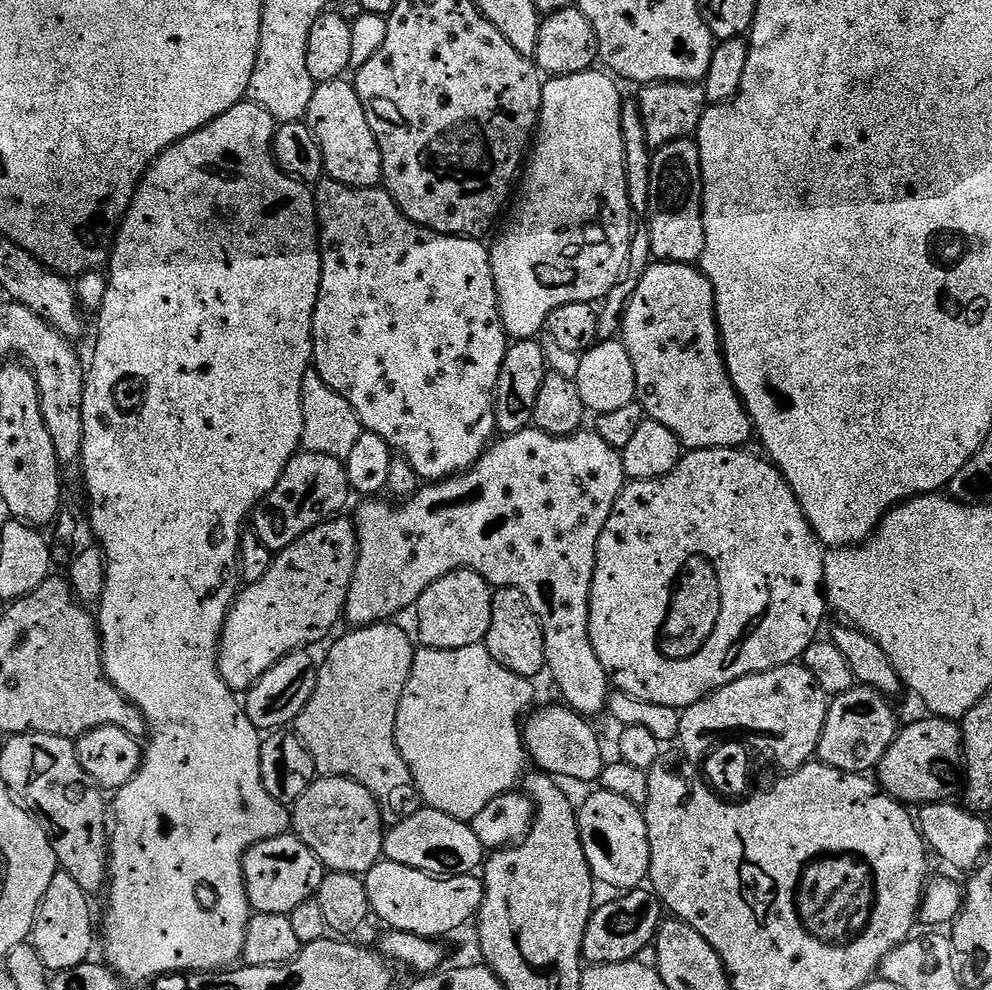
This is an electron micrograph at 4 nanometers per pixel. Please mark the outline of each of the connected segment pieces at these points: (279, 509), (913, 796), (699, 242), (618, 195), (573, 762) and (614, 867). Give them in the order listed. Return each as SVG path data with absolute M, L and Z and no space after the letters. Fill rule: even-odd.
M299 451L280 478L274 490L266 497L266 502L256 505L250 517L251 531L273 553L290 546L299 536L306 534L314 526L333 519L348 504L350 489L344 461L313 452Z
M929 715L928 720L916 720L899 729L896 740L886 750L880 760L878 783L889 796L905 806L923 806L925 804L943 804L951 801L952 796L961 791L964 771L964 734L961 725L954 720L943 720L941 716Z
M695 139L675 140L653 151L646 223L648 244L657 261L695 265L702 258L706 246L704 187L702 158Z
M589 70L569 76L553 76L544 84L540 119L534 133L534 147L527 157L526 167L523 169L522 179L519 181L518 191L514 196L514 203L511 205L511 208L513 207L512 217L509 218L504 233L497 238L496 245L491 245L490 248L492 269L494 270L494 286L496 287L498 306L500 307L500 320L504 323L505 332L513 341L531 340L539 337L545 331L550 314L554 314L554 310L558 310L558 306L570 306L571 304L595 305L596 300L602 299L619 282L620 275L623 274L624 267L628 264L628 251L632 248L634 217L630 210L628 191L626 190L622 126L620 125L621 105L616 104L617 81L607 71L596 71Z
M558 704L550 706L542 712L536 713L529 721L525 721L522 735L524 737L527 755L535 762L533 764L539 771L547 772L548 775L562 779L570 778L578 782L599 781L601 770L606 763L606 757L602 752L602 744L597 732L592 728L593 724L587 717L573 711L567 705Z
M595 790L584 800L584 805L579 805L578 819L580 822L580 841L582 842L582 850L586 854L586 862L590 866L592 871L593 881L599 882L600 880L604 884L609 884L612 888L620 888L616 890L631 890L641 887L648 880L648 871L650 870L650 834L646 830L646 818L644 817L644 810L641 805L634 802L626 802L626 798L621 798L619 794L610 794L603 790Z

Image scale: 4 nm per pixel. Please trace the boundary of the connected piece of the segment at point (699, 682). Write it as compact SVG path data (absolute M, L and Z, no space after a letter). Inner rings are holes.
M698 448L688 450L681 455L678 466L674 466L674 470L670 470L670 474L666 474L657 480L633 480L625 483L623 490L618 494L618 502L614 502L614 510L610 510L610 518L598 538L594 578L592 579L592 589L588 599L588 633L590 634L590 642L592 643L594 654L598 654L598 662L602 662L602 670L606 670L611 687L615 691L630 694L642 702L654 702L658 706L670 706L671 708L683 710L689 708L694 702L701 700L703 696L708 696L712 692L718 691L722 686L726 686L738 678L752 676L755 672L769 672L775 668L782 667L784 664L797 663L803 657L806 649L821 635L820 627L824 624L824 608L826 612L824 554L825 549L814 534L814 530L810 526L810 522L794 494L794 490L788 485L786 478L780 473L780 469L767 459L761 458L759 460L758 457L751 456L748 450L741 450L739 448Z

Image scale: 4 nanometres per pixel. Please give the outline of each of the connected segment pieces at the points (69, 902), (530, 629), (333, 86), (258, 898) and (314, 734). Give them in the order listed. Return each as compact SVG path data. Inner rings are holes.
M63 870L56 871L46 894L42 894L30 943L34 950L38 950L38 958L42 958L49 973L65 972L91 957L88 955L92 952L92 908L88 900L89 893L84 892L82 886L78 886L78 882L74 882L74 878Z
M498 588L492 593L492 609L490 610L490 630L486 634L483 646L490 650L490 658L506 670L519 676L536 678L546 668L546 646L544 631L538 622L538 614L526 602L526 594L517 588Z
M341 78L317 84L306 123L322 150L324 170L331 179L351 188L375 188L382 180L382 154L355 87L346 81Z
M277 834L266 842L258 842L246 855L244 855L244 885L248 895L248 905L253 913L265 912L266 914L289 915L302 902L313 899L322 886L326 869L319 858L294 834Z
M396 622L365 624L348 631L352 632L346 633L329 650L324 665L319 665L316 685L306 706L296 715L294 731L314 758L314 766L321 777L344 776L370 790L380 807L381 821L391 826L410 818L422 807L414 774L410 774L410 766L406 766L396 745L396 719L402 702L402 690L406 690L412 669L413 637L408 637Z

